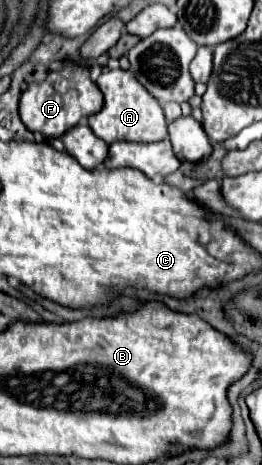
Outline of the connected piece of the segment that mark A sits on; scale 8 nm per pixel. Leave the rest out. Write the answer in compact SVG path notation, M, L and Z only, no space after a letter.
M105 67L97 79L97 87L105 97L105 105L99 113L89 117L89 127L99 139L103 139L105 143L115 143L115 141L153 143L167 139L167 121L159 101L147 95L147 89L143 89L143 85L139 85L139 81L131 77L131 71Z

